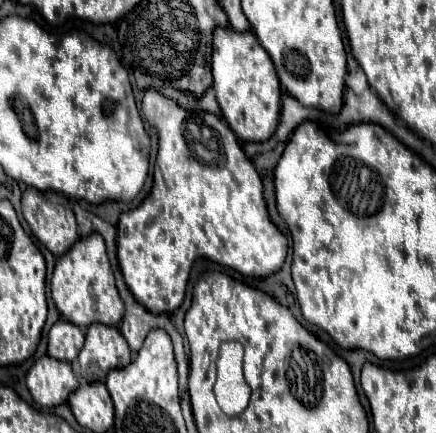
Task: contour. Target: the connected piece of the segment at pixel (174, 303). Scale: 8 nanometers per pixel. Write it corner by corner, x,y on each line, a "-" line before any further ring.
157,90
145,92
143,114
159,132
155,186
139,208
121,214
117,226
117,258
123,278
137,302
153,310
153,314
173,314
183,304
189,272
197,258
233,268
243,276
265,278
275,274
285,262
287,238
271,222
263,198
263,182
231,128
211,112
203,112
201,128
197,112
179,108
175,102
157,94

